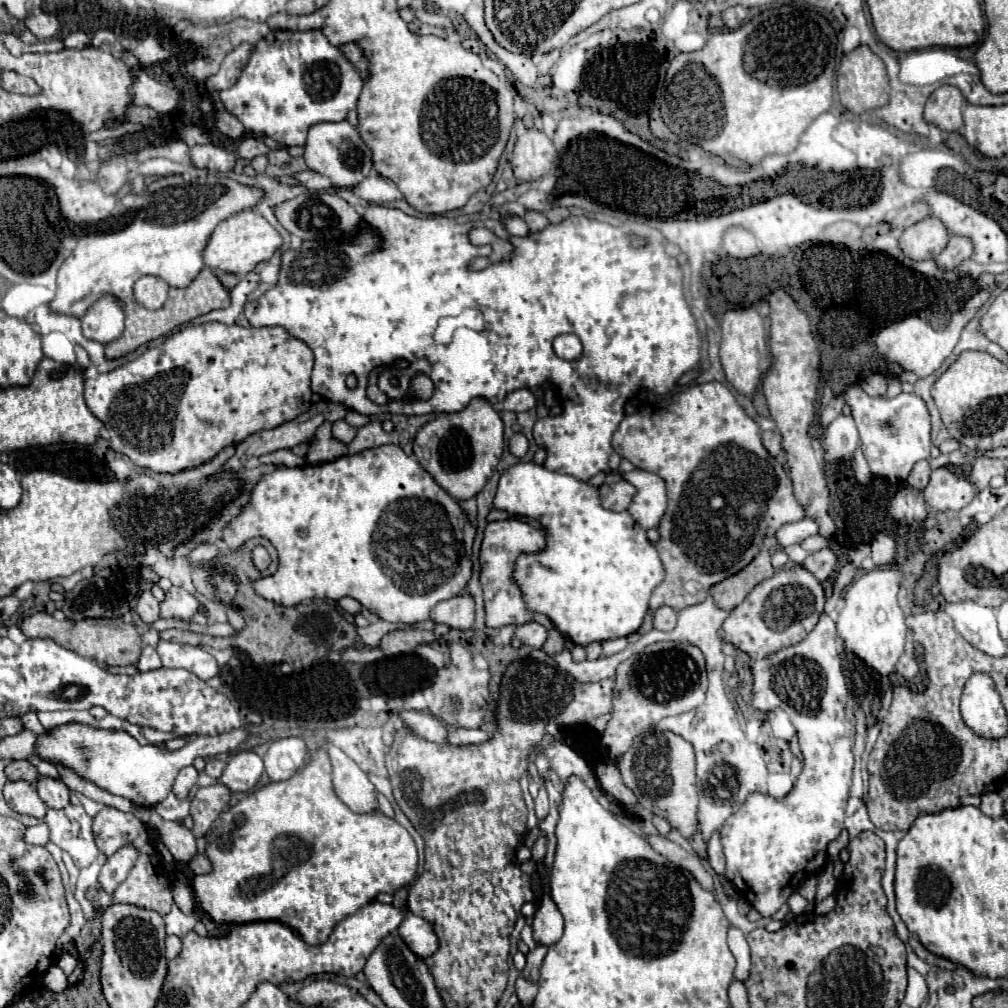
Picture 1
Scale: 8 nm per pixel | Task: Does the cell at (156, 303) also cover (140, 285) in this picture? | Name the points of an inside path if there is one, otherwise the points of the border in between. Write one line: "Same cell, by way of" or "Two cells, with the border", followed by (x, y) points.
Same cell, by way of (144, 296)

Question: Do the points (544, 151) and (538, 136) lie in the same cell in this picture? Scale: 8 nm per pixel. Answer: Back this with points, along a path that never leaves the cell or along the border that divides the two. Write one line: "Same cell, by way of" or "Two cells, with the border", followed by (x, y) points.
Same cell, by way of (537, 144)

